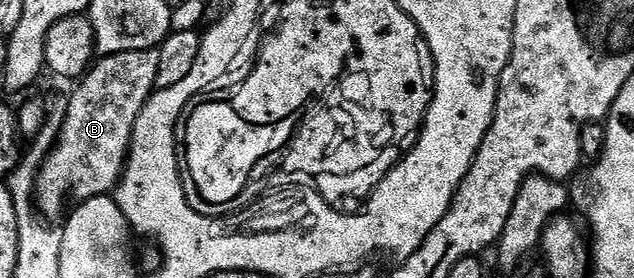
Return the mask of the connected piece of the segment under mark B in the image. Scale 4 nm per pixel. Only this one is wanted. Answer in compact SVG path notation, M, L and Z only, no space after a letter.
M158 48L121 52L101 57L90 71L73 85L74 93L69 93L67 116L64 118L58 140L47 154L34 186L36 207L43 217L61 217L67 211L66 203L70 199L74 199L74 202L91 200L97 196L109 196L117 189L118 183L122 181L122 171L126 168L126 157L130 155L136 118L140 118L140 110L144 110L144 106L156 91L159 67Z

